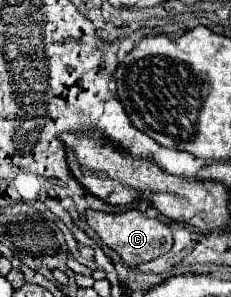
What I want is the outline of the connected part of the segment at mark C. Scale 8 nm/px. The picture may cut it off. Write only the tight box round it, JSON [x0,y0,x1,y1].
[85,208,173,268]

